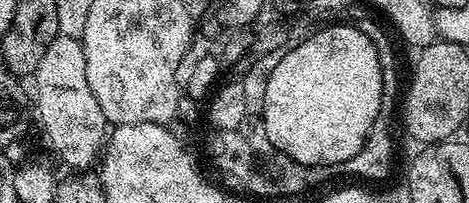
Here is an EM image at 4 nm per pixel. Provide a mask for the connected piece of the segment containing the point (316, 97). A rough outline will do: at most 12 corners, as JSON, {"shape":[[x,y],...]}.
{"shape":[[365,30],[284,53],[261,122],[304,169],[345,165],[382,99]]}

